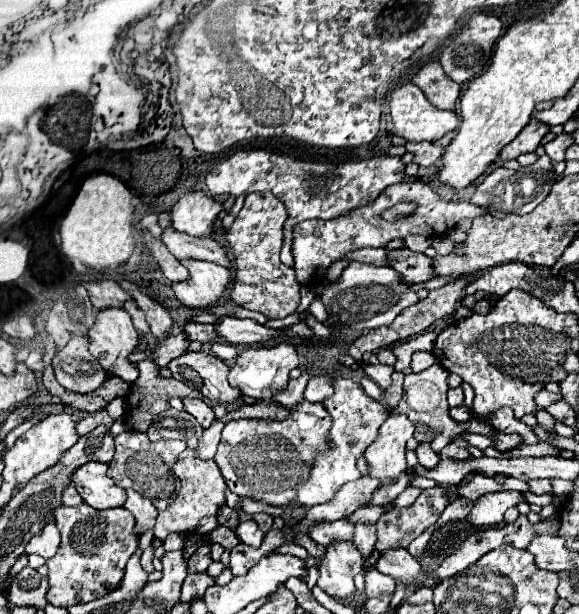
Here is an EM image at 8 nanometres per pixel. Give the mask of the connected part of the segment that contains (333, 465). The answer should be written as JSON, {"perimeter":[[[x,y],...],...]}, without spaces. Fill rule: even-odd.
{"perimeter":[[[336,377],[332,381],[332,385],[334,385],[334,393],[322,401],[322,405],[328,409],[328,413],[332,417],[332,427],[328,433],[328,443],[332,447],[324,455],[316,455],[310,477],[300,487],[298,503],[304,507],[312,507],[312,505],[330,501],[336,495],[336,491],[340,489],[340,485],[344,485],[348,481],[356,481],[356,477],[360,477],[356,461],[364,455],[364,449],[376,439],[380,425],[390,415],[390,409],[384,403],[370,399],[364,393],[364,389],[358,383],[354,383],[352,379]]]}

